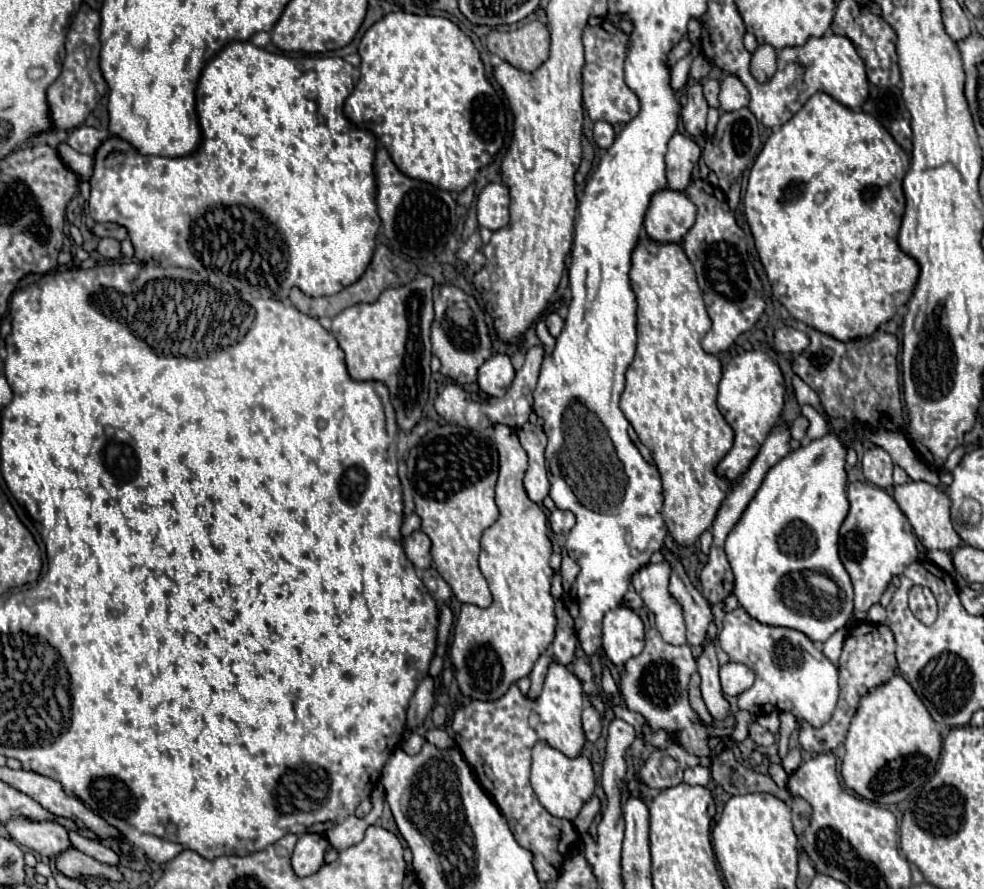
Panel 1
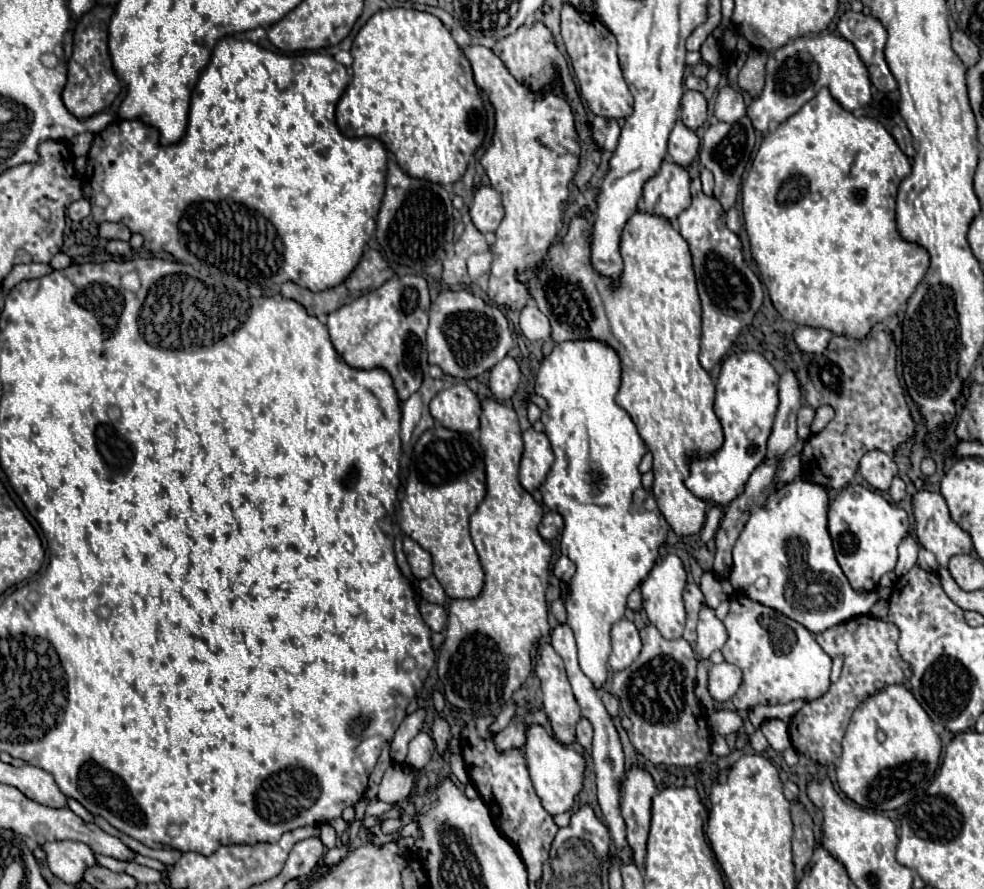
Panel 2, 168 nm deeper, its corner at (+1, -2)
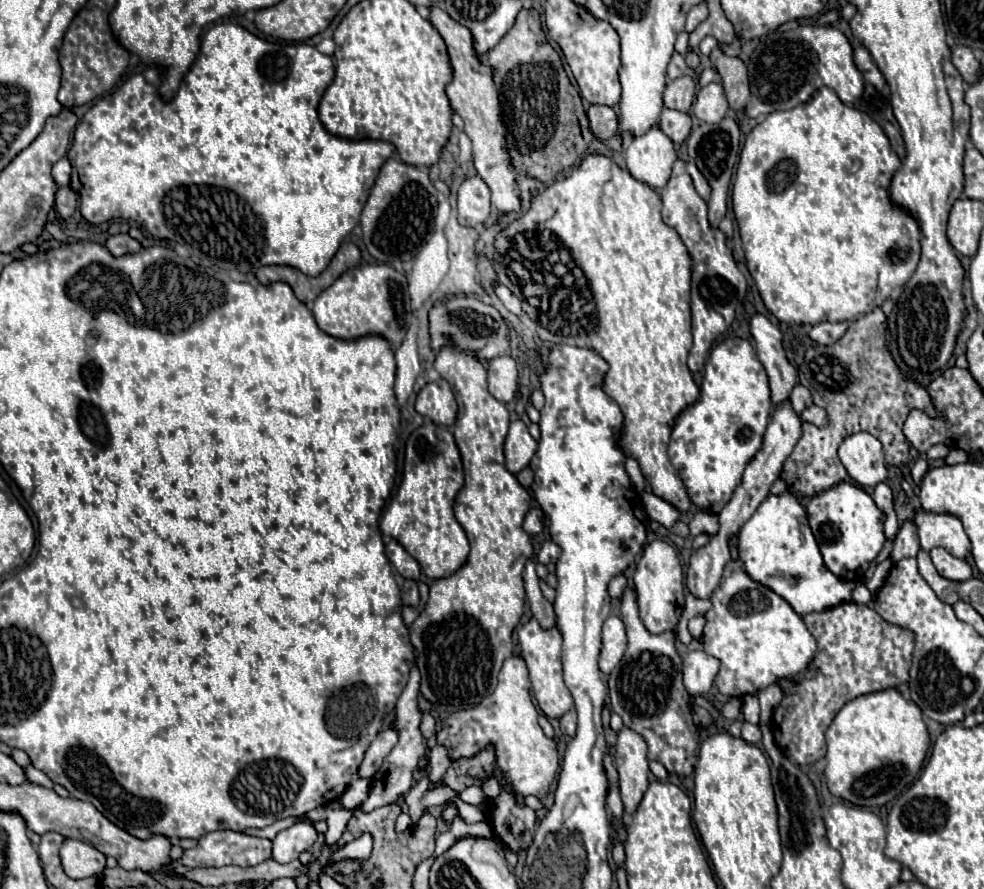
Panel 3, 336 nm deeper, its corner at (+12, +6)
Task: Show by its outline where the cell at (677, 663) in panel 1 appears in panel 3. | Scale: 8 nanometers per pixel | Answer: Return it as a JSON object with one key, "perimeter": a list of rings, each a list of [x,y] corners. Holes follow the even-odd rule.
{"perimeter":[[[630,589],[624,591],[620,611],[622,611],[622,621],[624,621],[626,633],[628,633],[628,649],[626,649],[622,661],[614,667],[614,671],[608,677],[612,711],[622,717],[624,727],[628,727],[644,737],[644,741],[648,745],[650,761],[660,761],[670,773],[690,775],[694,769],[694,763],[696,763],[694,751],[700,745],[700,729],[692,721],[692,703],[690,703],[690,695],[682,681],[682,659],[676,651],[676,635],[672,631],[664,631],[658,635],[650,633],[638,617],[636,597]]]}

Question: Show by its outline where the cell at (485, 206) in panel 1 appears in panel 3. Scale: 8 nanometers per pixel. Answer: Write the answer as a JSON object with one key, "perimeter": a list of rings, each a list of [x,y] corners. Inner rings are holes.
{"perimeter":[[[476,175],[466,179],[458,189],[458,223],[476,227],[490,217],[490,189]]]}

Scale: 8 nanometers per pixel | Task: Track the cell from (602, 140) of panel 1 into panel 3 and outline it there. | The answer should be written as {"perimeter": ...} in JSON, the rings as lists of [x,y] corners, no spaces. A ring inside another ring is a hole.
{"perimeter":[[[590,105],[586,115],[588,115],[588,121],[590,121],[590,131],[594,133],[596,139],[606,141],[616,133],[618,117],[610,107],[606,107],[606,105]]]}

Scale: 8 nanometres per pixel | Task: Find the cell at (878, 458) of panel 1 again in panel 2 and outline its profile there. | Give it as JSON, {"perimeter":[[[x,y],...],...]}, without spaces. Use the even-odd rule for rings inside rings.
{"perimeter":[[[873,449],[873,451],[867,451],[861,461],[859,461],[859,473],[863,475],[863,479],[877,491],[887,491],[891,487],[891,481],[893,477],[897,475],[897,465],[895,461],[879,451],[879,449]]]}

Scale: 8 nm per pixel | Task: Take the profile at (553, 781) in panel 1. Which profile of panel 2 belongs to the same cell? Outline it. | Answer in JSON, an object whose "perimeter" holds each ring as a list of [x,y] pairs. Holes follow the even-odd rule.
{"perimeter":[[[537,723],[525,725],[525,737],[527,737],[527,741],[525,741],[523,753],[525,753],[525,761],[527,761],[527,769],[529,769],[533,787],[541,799],[543,809],[551,815],[571,811],[571,807],[575,803],[575,795],[581,791],[581,785],[583,785],[585,759],[571,747],[555,741]]]}

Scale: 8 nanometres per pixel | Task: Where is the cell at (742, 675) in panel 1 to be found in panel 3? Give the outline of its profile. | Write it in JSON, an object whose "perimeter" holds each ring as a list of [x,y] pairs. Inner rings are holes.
{"perimeter":[[[690,651],[684,659],[684,685],[690,695],[708,693],[714,685],[716,671],[720,671],[720,661],[704,651]]]}

